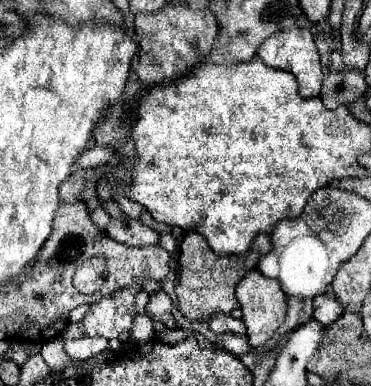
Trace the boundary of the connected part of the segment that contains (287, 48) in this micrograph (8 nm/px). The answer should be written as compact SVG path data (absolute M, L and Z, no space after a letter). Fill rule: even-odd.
M290 28L284 32L276 32L270 38L266 38L260 48L258 48L258 56L272 68L278 70L288 70L296 76L298 80L298 92L304 98L312 98L320 94L320 86L322 86L322 70L320 70L320 58L318 58L318 50L314 44L314 38L310 34L310 30L306 28Z

